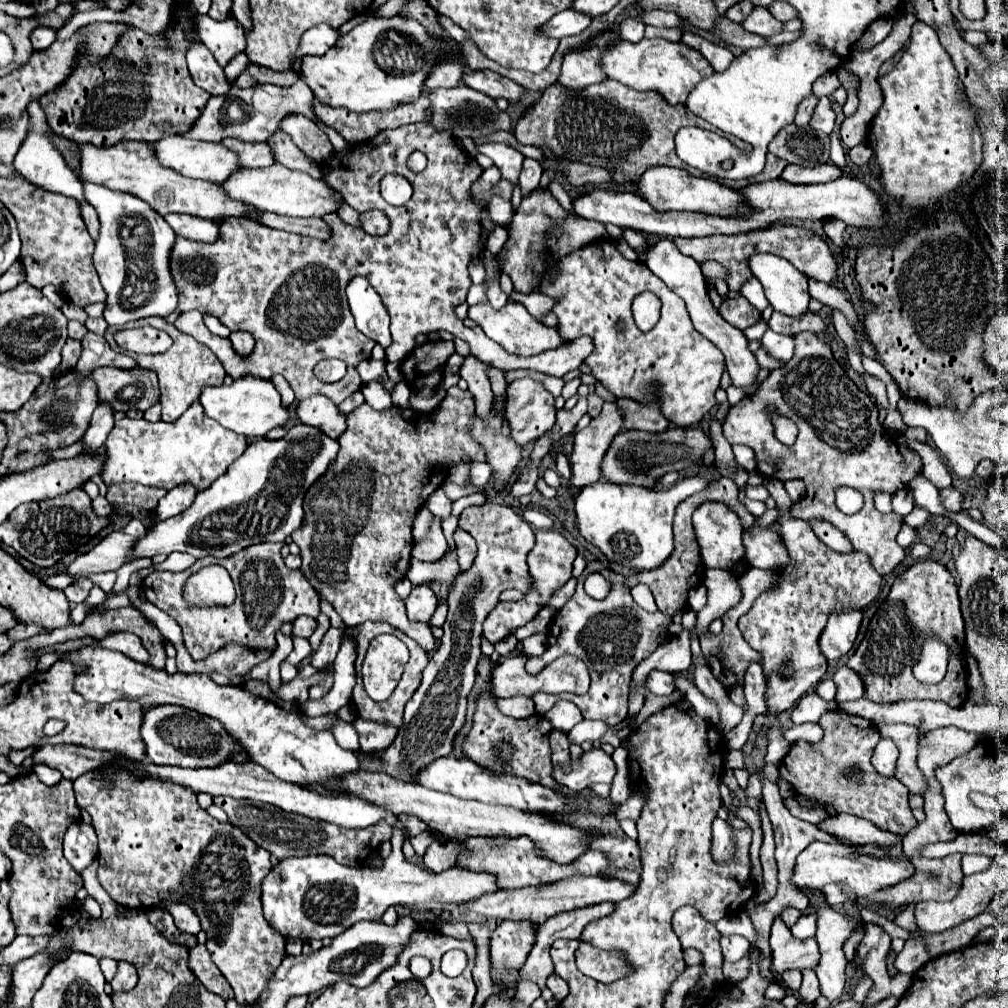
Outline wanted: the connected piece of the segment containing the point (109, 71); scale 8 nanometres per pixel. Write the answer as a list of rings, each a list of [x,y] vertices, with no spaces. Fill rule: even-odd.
[[[177,3],[175,17],[171,21],[165,39],[151,37],[149,33],[129,27],[129,33],[119,41],[113,53],[103,59],[99,65],[89,65],[85,57],[81,57],[79,67],[51,93],[39,99],[41,109],[45,111],[47,123],[57,135],[73,139],[75,143],[93,143],[97,147],[111,147],[119,141],[157,141],[165,135],[177,135],[189,131],[193,119],[201,115],[201,107],[205,107],[211,97],[207,91],[201,91],[187,67],[185,67],[185,31],[193,29],[193,19],[187,15],[183,3]]]

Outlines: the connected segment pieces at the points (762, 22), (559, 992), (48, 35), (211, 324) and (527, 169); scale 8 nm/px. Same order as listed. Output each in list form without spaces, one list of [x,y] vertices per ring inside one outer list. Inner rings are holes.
[[[755,7],[755,11],[741,25],[745,31],[761,35],[761,37],[769,37],[783,31],[783,25],[777,19],[773,19],[773,15],[769,15],[765,7]]]
[[[549,975],[545,985],[547,985],[547,987],[553,991],[553,995],[555,995],[555,999],[557,999],[557,1001],[563,1001],[563,999],[567,997],[567,993],[569,993],[567,983],[565,983],[565,981],[563,981],[559,975]]]
[[[37,27],[33,33],[31,33],[31,45],[33,45],[33,49],[35,51],[39,51],[39,49],[47,49],[53,41],[55,41],[55,37],[57,37],[57,31],[53,29],[49,29],[49,27]]]
[[[205,315],[205,325],[209,327],[209,331],[213,331],[213,333],[219,335],[219,337],[229,337],[229,335],[231,335],[231,331],[229,331],[217,317],[209,317],[209,315]]]
[[[525,159],[523,161],[523,169],[521,169],[521,175],[519,175],[519,187],[521,187],[521,195],[529,195],[537,185],[539,185],[539,179],[541,179],[541,165],[539,161],[535,159]]]

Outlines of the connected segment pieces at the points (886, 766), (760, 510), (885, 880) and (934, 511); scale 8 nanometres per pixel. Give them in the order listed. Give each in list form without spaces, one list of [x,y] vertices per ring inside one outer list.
[[[885,737],[885,739],[881,739],[881,741],[877,743],[877,747],[875,747],[873,765],[875,765],[875,769],[877,769],[881,775],[893,777],[897,757],[899,757],[899,751],[897,751],[895,743],[893,743],[889,737]]]
[[[741,489],[741,491],[739,491],[739,501],[747,507],[747,511],[749,511],[753,517],[761,517],[761,515],[765,513],[765,503],[747,499],[747,497],[745,497],[745,489]]]
[[[811,843],[797,857],[797,867],[793,871],[793,881],[801,889],[821,889],[827,883],[843,883],[847,885],[859,899],[867,897],[879,889],[897,885],[899,881],[911,879],[915,875],[915,865],[907,857],[877,857],[855,849],[845,843]]]
[[[919,475],[917,479],[913,479],[913,481],[909,483],[909,491],[913,493],[913,503],[915,503],[915,507],[921,507],[921,509],[925,509],[925,511],[931,513],[931,515],[939,515],[939,511],[943,511],[939,491],[937,491],[935,485],[933,485],[929,479],[925,479],[923,475]]]

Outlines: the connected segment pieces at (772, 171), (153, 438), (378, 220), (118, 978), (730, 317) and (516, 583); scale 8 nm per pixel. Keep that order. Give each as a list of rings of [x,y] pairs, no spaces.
[[[767,155],[765,169],[763,169],[759,175],[751,177],[751,179],[737,181],[737,183],[733,185],[733,189],[743,189],[743,187],[747,187],[747,185],[755,185],[755,183],[763,183],[763,181],[775,181],[775,179],[781,177],[781,173],[783,173],[785,167],[787,167],[787,163],[785,163],[783,159],[777,159],[775,155]]]
[[[195,401],[173,423],[149,423],[145,419],[129,417],[115,421],[115,427],[111,429],[105,445],[107,461],[101,477],[107,485],[135,481],[169,491],[181,483],[191,481],[201,491],[207,489],[219,475],[223,475],[227,467],[243,455],[249,443],[245,435],[237,435],[201,413],[201,405]]]
[[[365,211],[359,215],[363,229],[371,235],[385,235],[389,231],[389,221],[381,211]]]
[[[119,961],[119,971],[115,975],[115,979],[111,981],[113,991],[131,991],[137,985],[137,971],[131,963],[127,961]]]
[[[733,297],[733,299],[723,299],[721,307],[719,307],[719,313],[723,315],[725,321],[729,321],[733,327],[737,329],[745,329],[745,323],[747,323],[747,307],[749,301],[745,297]]]
[[[487,501],[463,509],[459,527],[471,533],[477,541],[477,557],[473,565],[463,571],[451,585],[447,595],[449,615],[445,621],[445,635],[439,649],[423,669],[419,689],[405,705],[403,727],[399,729],[393,743],[371,757],[359,757],[361,769],[371,773],[387,773],[399,781],[413,781],[417,771],[431,765],[439,757],[447,757],[453,751],[453,743],[467,717],[467,697],[475,683],[475,667],[481,655],[481,633],[483,621],[489,611],[497,605],[501,591],[519,589],[529,591],[527,553],[535,545],[535,533],[531,525],[515,513],[511,507]]]

